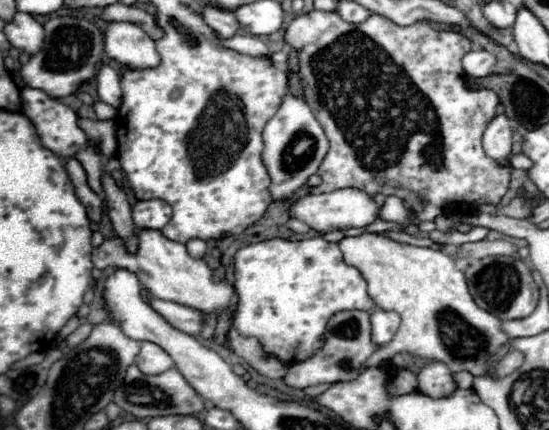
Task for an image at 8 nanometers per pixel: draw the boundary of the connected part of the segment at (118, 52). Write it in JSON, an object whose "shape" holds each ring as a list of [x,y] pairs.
{"shape":[[[111,22],[107,26],[107,34],[105,34],[105,52],[111,60],[129,66],[127,70],[145,70],[145,68],[155,68],[159,66],[161,58],[155,50],[155,40],[151,36],[147,36],[147,32],[131,22]]]}

